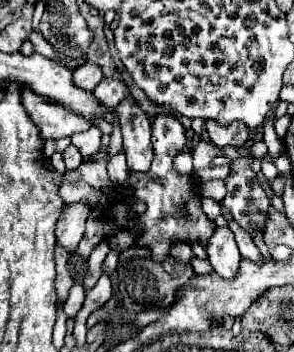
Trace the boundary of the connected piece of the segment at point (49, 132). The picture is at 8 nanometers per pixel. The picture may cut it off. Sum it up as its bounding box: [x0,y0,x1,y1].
[23,89,89,139]

